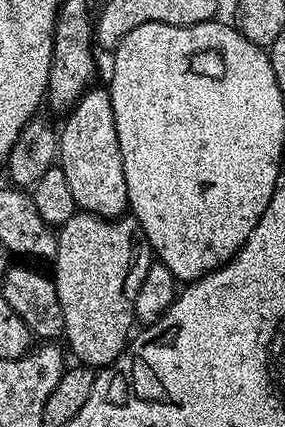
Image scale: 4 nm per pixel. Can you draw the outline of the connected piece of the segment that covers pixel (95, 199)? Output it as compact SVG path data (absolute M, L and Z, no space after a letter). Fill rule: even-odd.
M93 86L63 117L64 129L58 132L58 167L66 174L66 182L70 185L70 194L74 194L74 202L81 212L91 212L94 216L115 218L129 211L128 191L126 190L126 174L122 166L122 150L118 146L118 130L114 126L114 106L112 94L107 87Z

